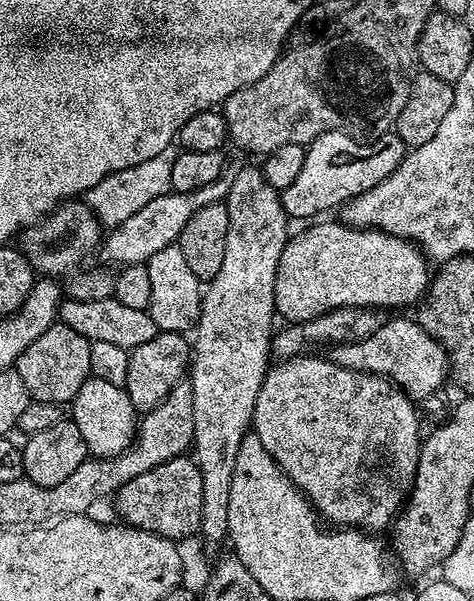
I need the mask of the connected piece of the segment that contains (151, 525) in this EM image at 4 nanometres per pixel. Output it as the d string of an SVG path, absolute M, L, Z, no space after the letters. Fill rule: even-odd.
M193 457L169 458L164 464L128 480L113 495L113 502L127 527L149 530L171 540L189 538L197 535L202 525L202 473Z

